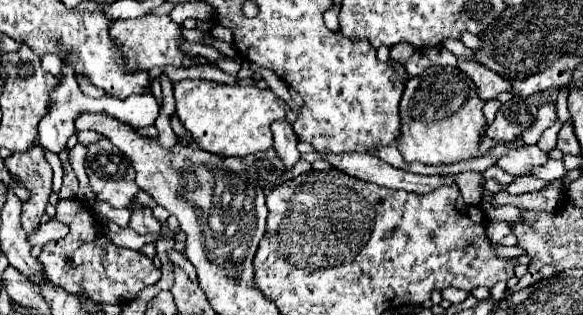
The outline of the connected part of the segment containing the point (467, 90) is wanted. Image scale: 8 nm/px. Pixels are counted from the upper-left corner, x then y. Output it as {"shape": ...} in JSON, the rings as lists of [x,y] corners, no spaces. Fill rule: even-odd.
{"shape":[[[430,67],[422,75],[412,77],[406,83],[400,99],[400,135],[396,147],[406,161],[422,161],[426,165],[448,165],[476,157],[480,135],[486,127],[482,107],[484,101],[478,97],[474,83],[466,79],[466,75],[458,71],[458,67]]]}

